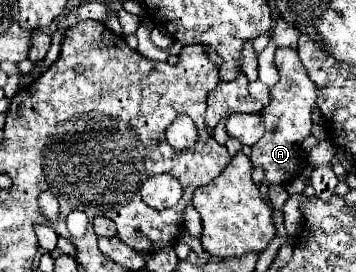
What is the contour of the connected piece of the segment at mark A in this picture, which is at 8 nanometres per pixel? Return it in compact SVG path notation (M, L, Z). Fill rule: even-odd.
M278 48L274 64L280 74L280 82L270 90L270 104L260 112L266 126L266 134L256 146L252 146L252 156L250 156L252 166L264 170L264 180L262 180L264 186L290 182L298 176L300 168L304 168L306 156L302 150L302 142L306 136L310 136L312 130L310 114L316 100L316 84L308 78L306 68L300 64L296 50Z

